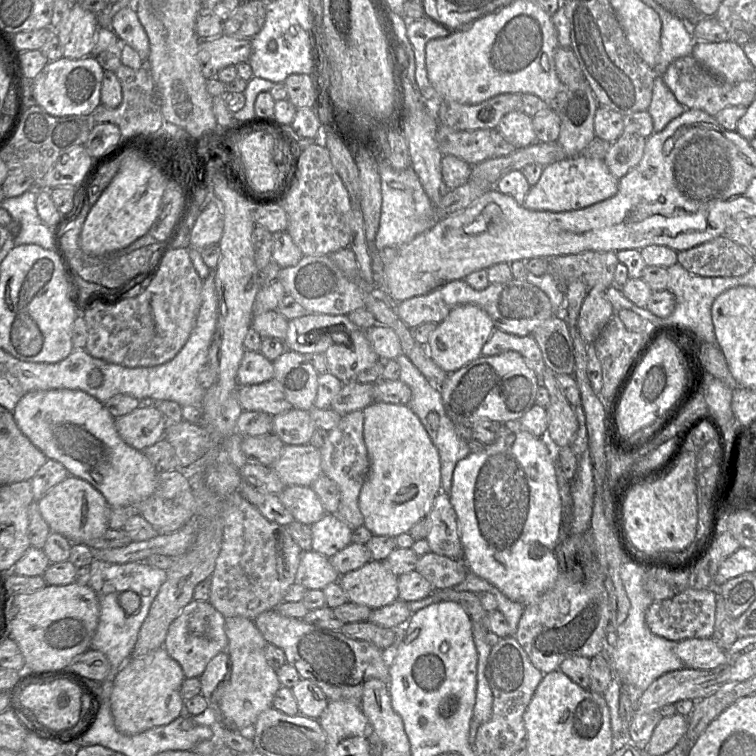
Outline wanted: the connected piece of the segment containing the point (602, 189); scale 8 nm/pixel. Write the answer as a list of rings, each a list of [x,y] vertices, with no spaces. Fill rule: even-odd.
[[[580,154],[543,167],[538,182],[531,186],[523,206],[535,211],[566,212],[607,200],[618,191],[618,181],[604,160]]]

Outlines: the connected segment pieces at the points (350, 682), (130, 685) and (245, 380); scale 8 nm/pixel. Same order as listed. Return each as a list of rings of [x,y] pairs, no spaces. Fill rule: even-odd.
[[[276,609],[259,614],[254,620],[267,643],[281,648],[286,661],[295,666],[302,679],[318,685],[329,701],[359,702],[364,683],[372,678],[389,681],[389,666],[383,650],[364,640],[351,639],[338,630],[329,630],[287,617]]]
[[[162,647],[130,657],[117,672],[110,694],[110,708],[116,729],[127,735],[166,725],[183,714],[181,688],[185,679],[180,664]]]
[[[245,350],[238,368],[239,386],[260,384],[273,378],[273,362],[260,351]]]

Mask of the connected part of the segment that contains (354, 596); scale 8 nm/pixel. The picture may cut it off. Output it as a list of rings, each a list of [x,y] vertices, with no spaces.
[[[370,560],[359,569],[341,576],[337,582],[349,602],[371,609],[382,608],[399,599],[398,576],[383,561]]]

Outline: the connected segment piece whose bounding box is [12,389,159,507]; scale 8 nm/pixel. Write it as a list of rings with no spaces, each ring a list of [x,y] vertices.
[[[69,389],[32,391],[18,401],[12,414],[20,431],[47,459],[60,462],[69,475],[89,482],[103,494],[110,507],[132,507],[155,492],[159,470],[143,451],[134,449],[122,440],[115,426],[115,418],[105,408],[104,403],[93,396],[81,390]]]

